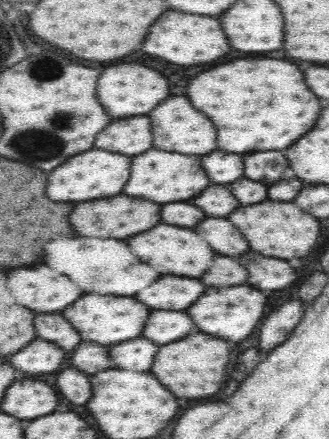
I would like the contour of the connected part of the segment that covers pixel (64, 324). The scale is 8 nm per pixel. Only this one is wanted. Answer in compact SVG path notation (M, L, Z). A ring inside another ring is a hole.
M37 314L33 318L33 326L37 338L49 340L51 344L63 350L71 350L79 342L77 332L69 326L69 322L61 314Z

